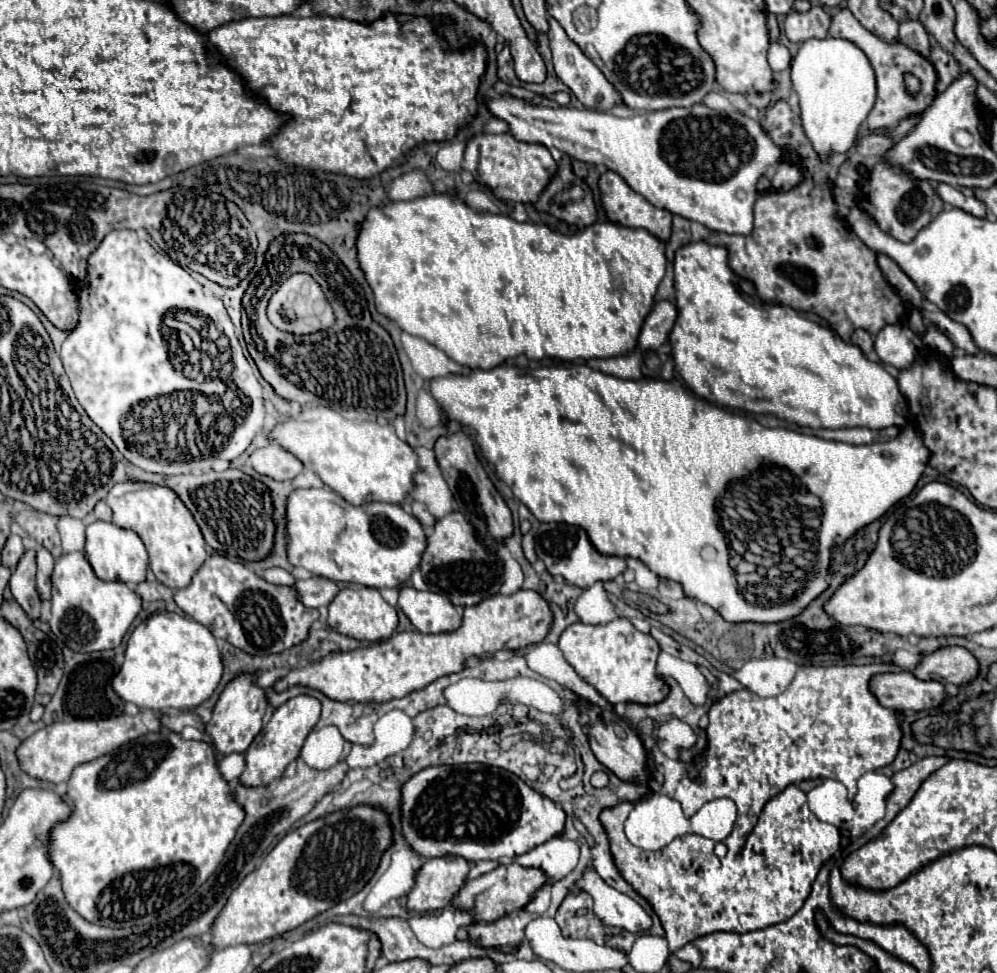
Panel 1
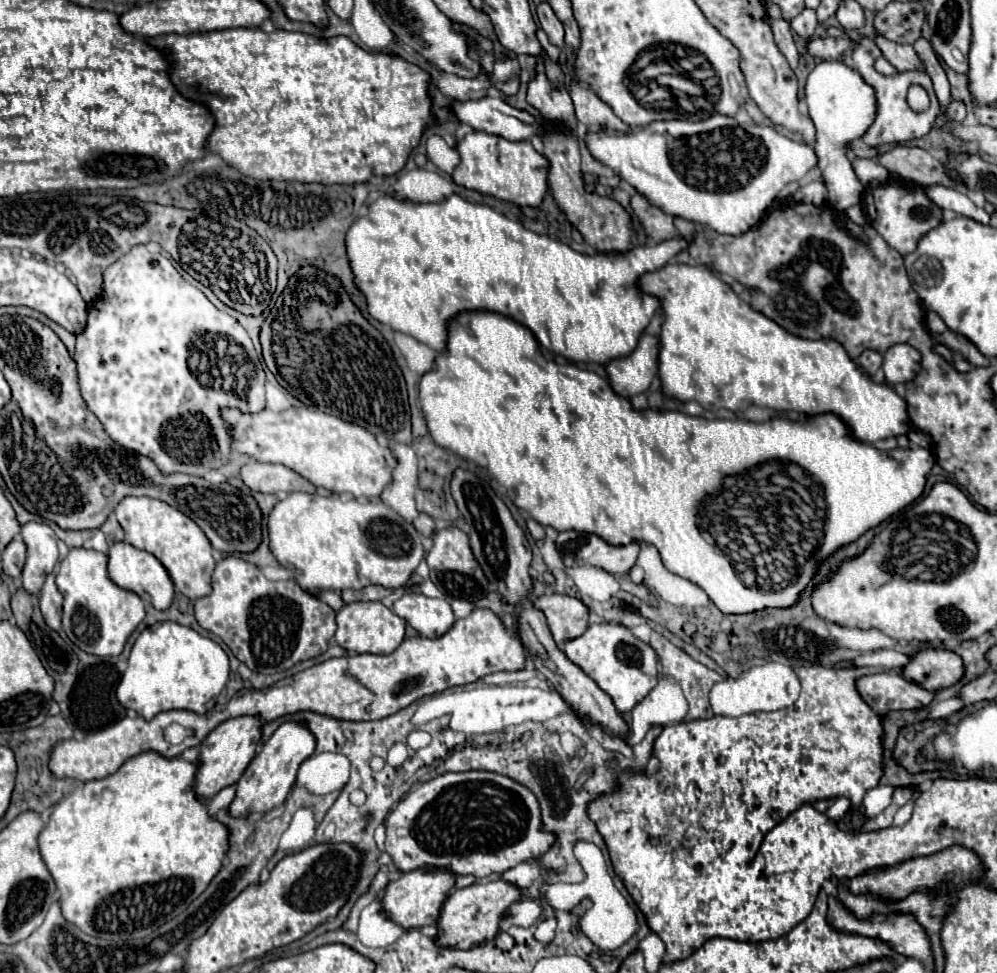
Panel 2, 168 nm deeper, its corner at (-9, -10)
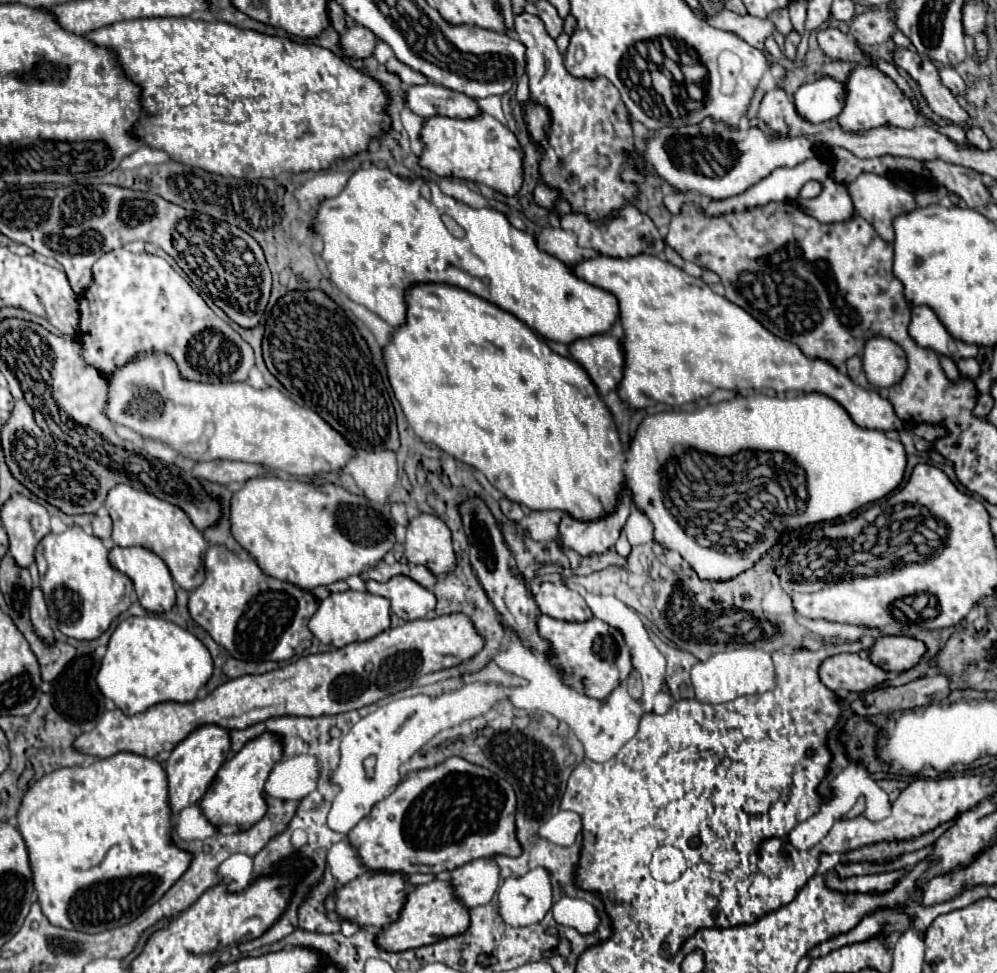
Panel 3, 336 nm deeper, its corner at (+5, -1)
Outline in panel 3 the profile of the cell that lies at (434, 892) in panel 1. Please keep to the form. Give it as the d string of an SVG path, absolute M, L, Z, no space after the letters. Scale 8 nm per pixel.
M373 872L357 876L353 882L341 886L335 896L337 912L341 920L359 924L361 928L385 928L387 924L399 918L399 912L405 904L405 878L399 872Z

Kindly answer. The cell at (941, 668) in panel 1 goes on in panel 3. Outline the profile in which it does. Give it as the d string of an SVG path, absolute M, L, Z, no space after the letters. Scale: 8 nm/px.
M881 636L867 652L869 660L887 672L909 670L921 660L923 654L925 644L907 636Z

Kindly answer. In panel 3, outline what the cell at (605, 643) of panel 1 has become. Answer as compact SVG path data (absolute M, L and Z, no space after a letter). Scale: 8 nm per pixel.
M541 614L537 618L537 634L549 642L549 650L545 654L547 662L559 672L561 680L591 698L605 700L621 682L631 674L631 650L623 640L623 634L599 618L591 618L585 622L561 622L551 616Z

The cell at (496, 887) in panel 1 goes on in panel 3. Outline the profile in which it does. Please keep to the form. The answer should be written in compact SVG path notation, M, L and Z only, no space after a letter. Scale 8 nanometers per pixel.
M433 880L421 886L415 886L405 896L405 910L401 918L389 924L389 928L377 934L377 946L389 952L405 952L411 948L421 948L433 942L439 942L449 936L463 934L469 928L469 910L455 898L453 886L447 880Z

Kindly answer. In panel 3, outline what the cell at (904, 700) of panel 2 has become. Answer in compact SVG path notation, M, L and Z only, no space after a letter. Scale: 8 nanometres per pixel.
M835 654L821 662L819 678L829 690L867 692L887 680L885 670L861 654Z

